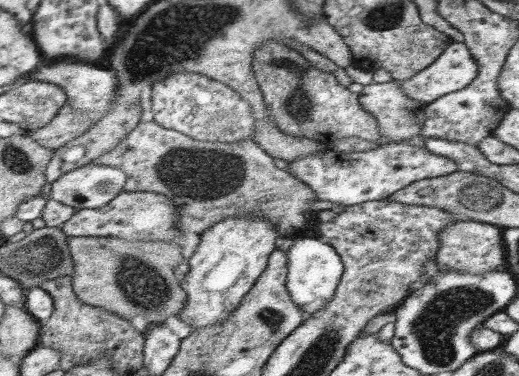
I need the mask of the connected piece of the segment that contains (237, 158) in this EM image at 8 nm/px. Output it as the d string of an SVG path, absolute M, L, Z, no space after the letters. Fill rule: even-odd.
M154 119L149 121L141 121L140 125L135 128L127 137L125 137L121 144L117 145L113 152L109 152L97 160L93 160L89 164L103 164L110 165L113 167L118 167L122 169L128 175L128 182L126 183L126 191L148 191L149 193L162 193L167 197L171 198L174 201L174 204L179 208L180 216L178 217L178 229L182 231L182 234L179 235L181 242L185 244L190 244L191 249L193 247L197 248L199 244L199 239L204 235L206 231L211 229L214 225L220 223L228 217L236 217L236 215L254 215L255 217L266 217L269 221L277 225L288 224L294 228L299 229L300 227L305 227L309 223L309 219L313 217L313 213L317 211L313 209L313 201L316 200L316 193L307 185L304 181L301 181L299 178L296 178L293 174L279 169L275 165L275 159L273 159L271 154L268 154L268 151L265 151L259 146L256 141L253 140L241 140L239 143L211 143L212 141L197 141L194 137L191 137L189 134L184 134L178 132L176 129L167 129L165 126L157 123Z

